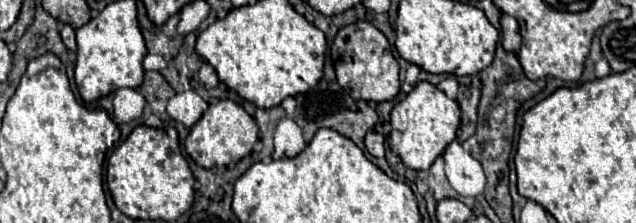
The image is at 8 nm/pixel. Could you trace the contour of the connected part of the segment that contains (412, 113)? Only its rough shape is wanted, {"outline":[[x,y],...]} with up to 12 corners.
{"outline":[[422,81],[392,109],[390,149],[424,171],[456,139],[460,107]]}

